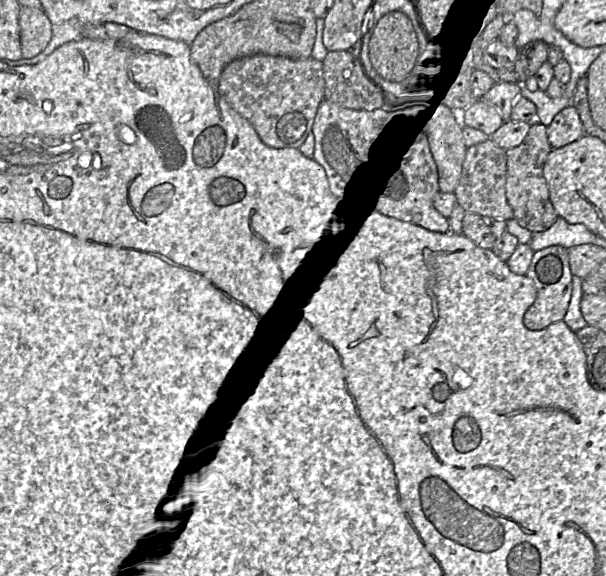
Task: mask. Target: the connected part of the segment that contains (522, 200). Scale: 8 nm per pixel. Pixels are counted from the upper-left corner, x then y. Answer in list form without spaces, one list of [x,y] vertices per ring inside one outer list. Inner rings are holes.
[[[531,124],[524,141],[507,152],[506,198],[513,210],[513,219],[532,233],[549,229],[559,217],[550,200],[543,169],[552,147],[547,137],[547,126]]]

